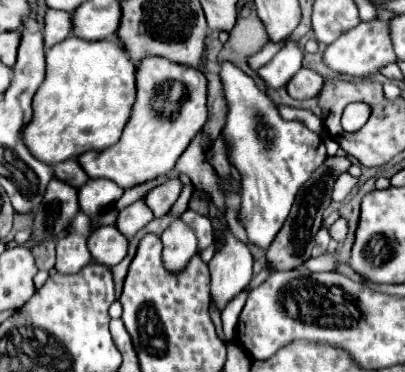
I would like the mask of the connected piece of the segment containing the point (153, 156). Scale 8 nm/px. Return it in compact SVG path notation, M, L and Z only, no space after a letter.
M150 56L138 66L136 88L136 104L122 138L104 152L84 152L78 158L90 178L108 178L120 188L132 188L168 174L208 117L207 80L194 68Z

